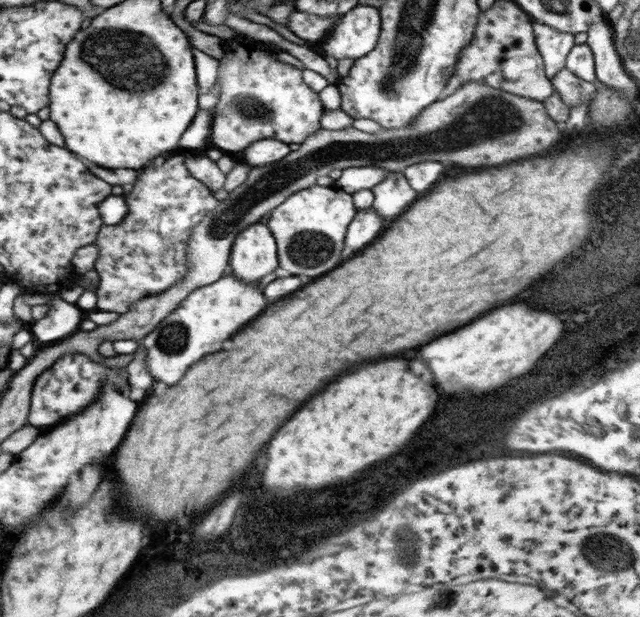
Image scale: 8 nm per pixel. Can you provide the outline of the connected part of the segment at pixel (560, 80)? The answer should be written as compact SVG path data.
M566 67L550 80L553 82L554 91L559 93L561 101L570 108L583 105L583 103L589 105L595 95L595 91L597 91L594 83L577 77Z

